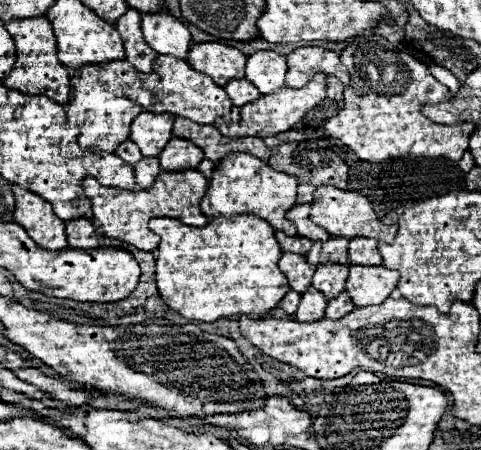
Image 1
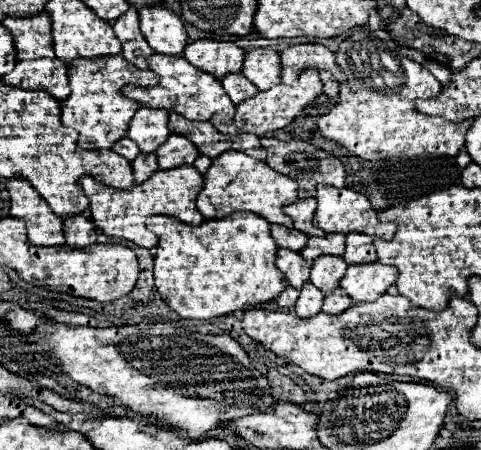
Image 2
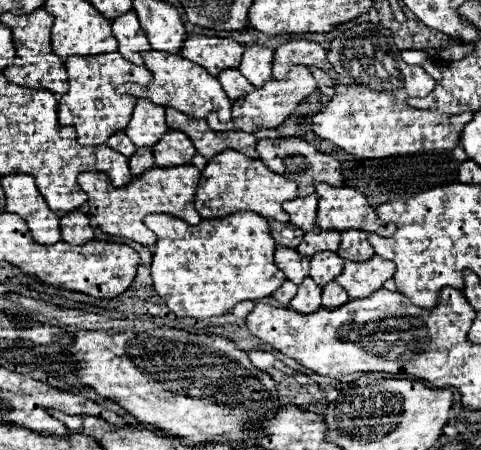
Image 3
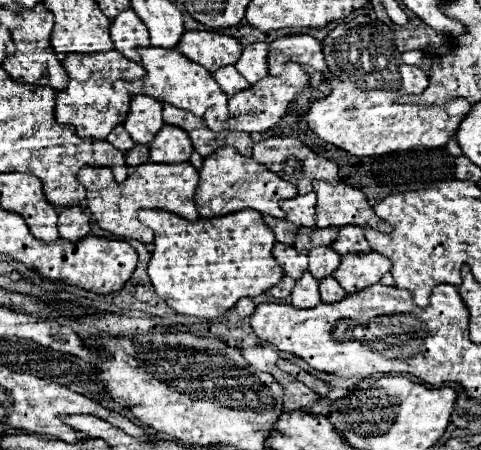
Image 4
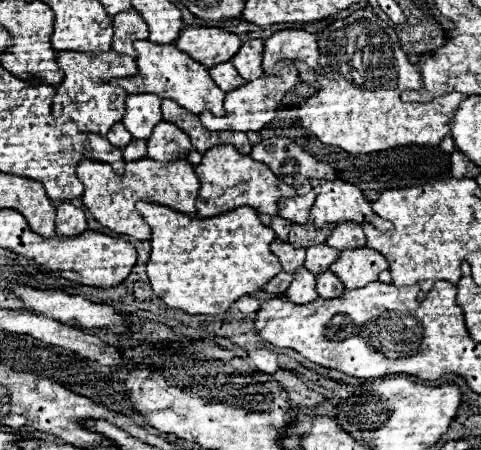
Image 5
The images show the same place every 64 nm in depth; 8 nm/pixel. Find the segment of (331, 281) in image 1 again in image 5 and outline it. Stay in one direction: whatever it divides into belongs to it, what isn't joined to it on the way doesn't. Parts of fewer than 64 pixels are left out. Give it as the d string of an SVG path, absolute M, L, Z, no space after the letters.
M316 244L312 248L306 248L306 262L304 262L304 266L312 274L320 274L320 272L330 268L330 264L336 260L338 254L340 252L336 252L334 248L328 248L326 244Z

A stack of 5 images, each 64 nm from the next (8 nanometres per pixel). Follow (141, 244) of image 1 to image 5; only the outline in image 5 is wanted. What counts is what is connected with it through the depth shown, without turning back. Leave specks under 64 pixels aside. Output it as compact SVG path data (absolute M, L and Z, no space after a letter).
M152 158L134 160L126 164L124 176L118 176L110 164L96 160L82 160L76 168L76 176L84 184L82 194L84 206L102 226L110 228L116 234L126 234L136 240L150 240L150 228L136 210L138 200L158 202L190 216L194 216L196 212L194 202L198 196L198 178L194 174L192 164L188 164L186 160L172 160L168 164L154 162Z

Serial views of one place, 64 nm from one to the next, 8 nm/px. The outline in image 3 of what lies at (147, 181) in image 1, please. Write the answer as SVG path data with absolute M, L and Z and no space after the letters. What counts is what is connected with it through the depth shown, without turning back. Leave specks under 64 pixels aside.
M138 148L138 150L132 154L132 158L128 158L128 160L130 160L130 170L132 170L134 174L142 174L142 172L146 172L148 168L154 166L154 156L152 156L152 150L150 150L150 148Z

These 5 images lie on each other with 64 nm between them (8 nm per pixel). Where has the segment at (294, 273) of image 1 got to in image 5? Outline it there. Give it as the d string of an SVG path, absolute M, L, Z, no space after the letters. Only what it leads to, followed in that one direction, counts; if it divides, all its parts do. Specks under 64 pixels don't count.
M274 240L274 242L270 244L270 250L278 256L284 272L294 274L296 268L304 264L304 250L302 250L302 248L294 248L292 244L288 244L288 242L284 242L284 240Z

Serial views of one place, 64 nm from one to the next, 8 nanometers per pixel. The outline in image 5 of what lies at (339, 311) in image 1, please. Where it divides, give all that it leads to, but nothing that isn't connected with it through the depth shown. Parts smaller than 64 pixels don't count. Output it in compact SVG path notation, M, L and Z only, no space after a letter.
M322 272L320 276L316 276L316 292L322 298L336 298L344 292L344 284L340 284L338 276L328 272Z

